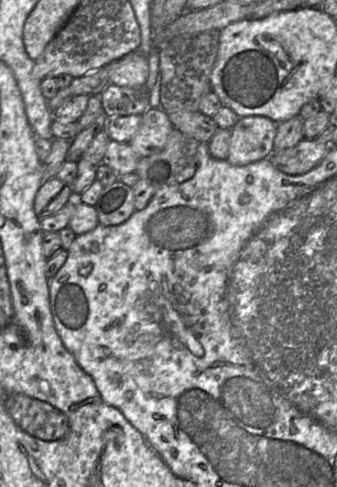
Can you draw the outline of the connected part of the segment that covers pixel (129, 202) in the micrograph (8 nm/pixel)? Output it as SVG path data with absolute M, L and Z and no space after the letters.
M116 181L103 187L96 205L94 205L99 224L119 225L135 212L134 195L131 187Z

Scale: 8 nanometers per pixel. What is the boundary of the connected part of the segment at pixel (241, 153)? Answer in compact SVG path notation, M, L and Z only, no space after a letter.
M245 116L239 118L231 128L226 160L232 165L244 166L268 158L274 151L273 142L277 124L263 116Z

